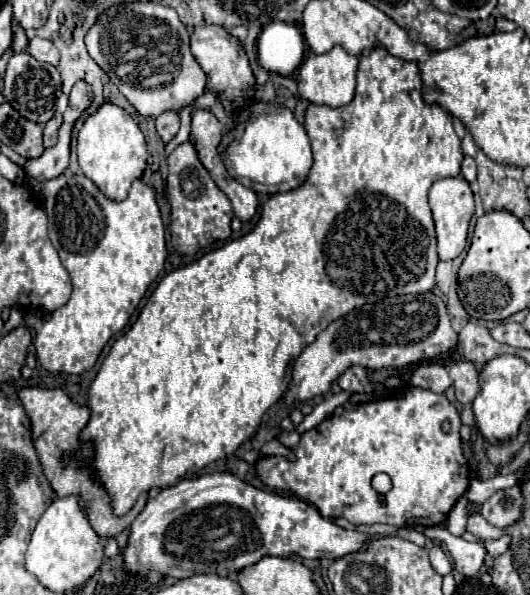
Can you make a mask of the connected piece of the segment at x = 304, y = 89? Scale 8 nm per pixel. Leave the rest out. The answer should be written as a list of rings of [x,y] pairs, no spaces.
[[[334,46],[326,54],[314,54],[302,62],[298,68],[298,94],[308,100],[310,104],[318,106],[330,106],[330,108],[340,108],[346,106],[354,98],[354,88],[356,88],[356,68],[358,68],[358,58],[350,56],[344,48]]]

